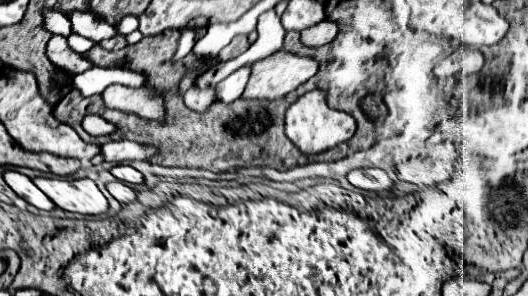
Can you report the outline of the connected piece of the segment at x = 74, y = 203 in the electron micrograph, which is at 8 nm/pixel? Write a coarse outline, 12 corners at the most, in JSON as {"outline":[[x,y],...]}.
{"outline":[[32,178],[62,210],[100,216],[108,200],[90,178]]}

